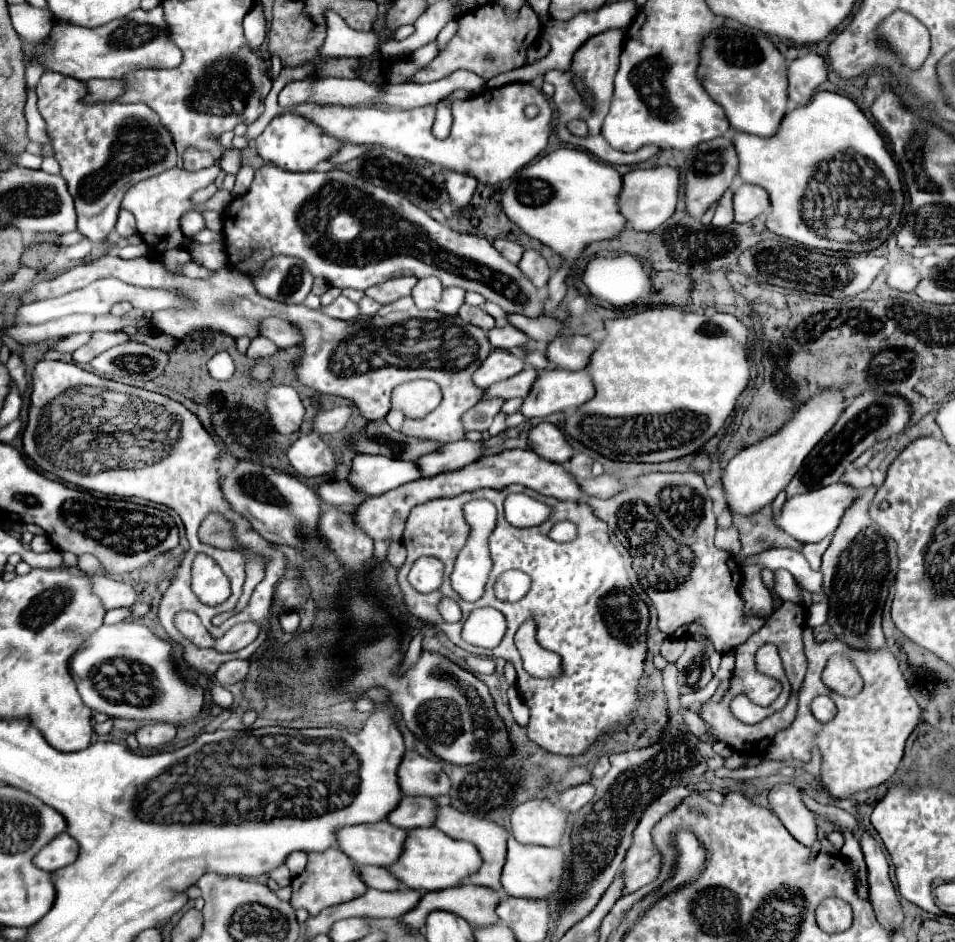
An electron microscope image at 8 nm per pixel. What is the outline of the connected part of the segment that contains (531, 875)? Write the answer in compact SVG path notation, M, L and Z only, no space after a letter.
M513 837L507 841L507 861L501 873L501 885L507 895L543 899L557 889L563 877L565 877L565 855L559 849L539 847L539 845L521 845Z

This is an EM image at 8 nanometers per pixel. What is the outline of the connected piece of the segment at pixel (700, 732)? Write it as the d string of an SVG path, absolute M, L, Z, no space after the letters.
M683 709L681 711L681 717L690 733L706 742L714 743L716 741L711 733L707 733L707 729L703 729L703 721L691 709Z

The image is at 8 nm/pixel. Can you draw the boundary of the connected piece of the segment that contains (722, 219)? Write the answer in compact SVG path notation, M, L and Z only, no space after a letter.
M733 189L725 191L725 195L719 199L715 217L711 221L713 227L727 227L729 223L733 223L733 205L731 205L731 197L733 197Z

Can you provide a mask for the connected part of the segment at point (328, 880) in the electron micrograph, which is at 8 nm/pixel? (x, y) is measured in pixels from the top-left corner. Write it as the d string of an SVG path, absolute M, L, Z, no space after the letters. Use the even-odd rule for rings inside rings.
M331 847L327 851L319 851L319 853L309 853L309 861L307 867L301 875L293 877L293 897L291 897L291 905L293 909L307 909L309 915L319 915L323 909L345 903L349 899L355 899L357 895L363 895L367 891L365 883L361 883L353 863L349 861L347 855L343 855L337 847Z

